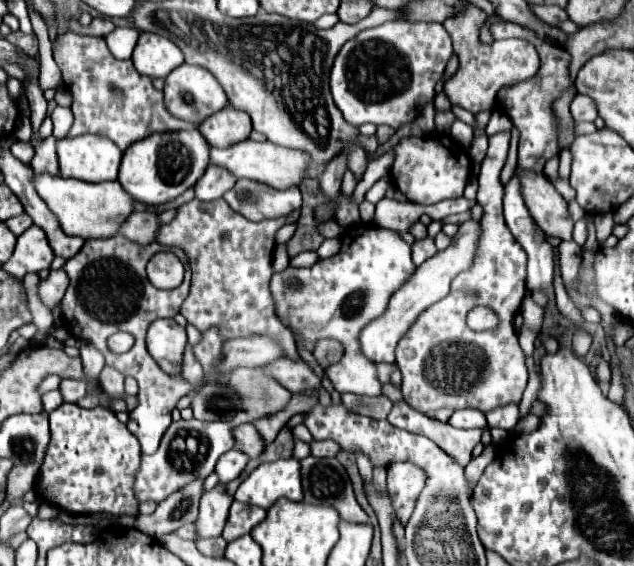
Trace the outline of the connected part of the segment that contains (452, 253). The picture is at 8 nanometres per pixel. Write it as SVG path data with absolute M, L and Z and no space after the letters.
M466 220L464 224L460 224L456 236L452 238L450 246L442 252L436 252L432 258L428 258L422 266L418 266L418 270L414 272L414 276L406 282L406 286L402 286L388 304L388 310L376 318L374 322L370 322L362 332L360 332L360 344L362 344L362 352L372 360L372 362L394 362L394 348L400 342L400 338L410 330L410 326L416 322L416 318L430 308L432 304L436 304L438 300L442 300L448 292L450 292L450 282L454 280L454 276L458 276L460 272L466 272L472 268L474 262L474 254L478 248L478 238L480 238L480 222L478 220Z

